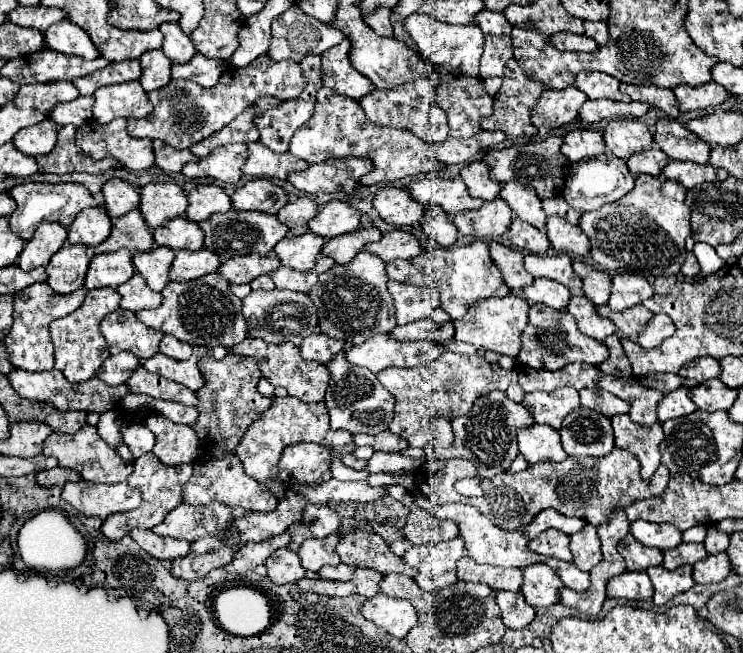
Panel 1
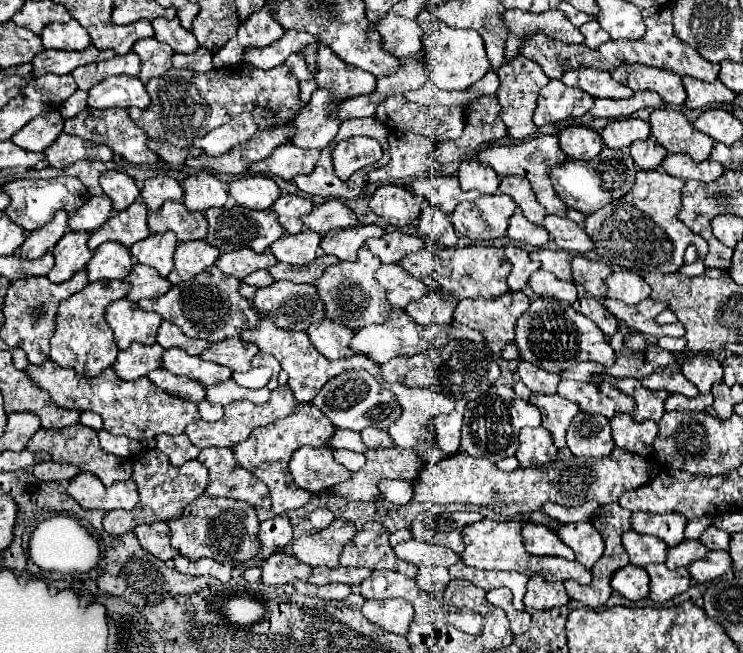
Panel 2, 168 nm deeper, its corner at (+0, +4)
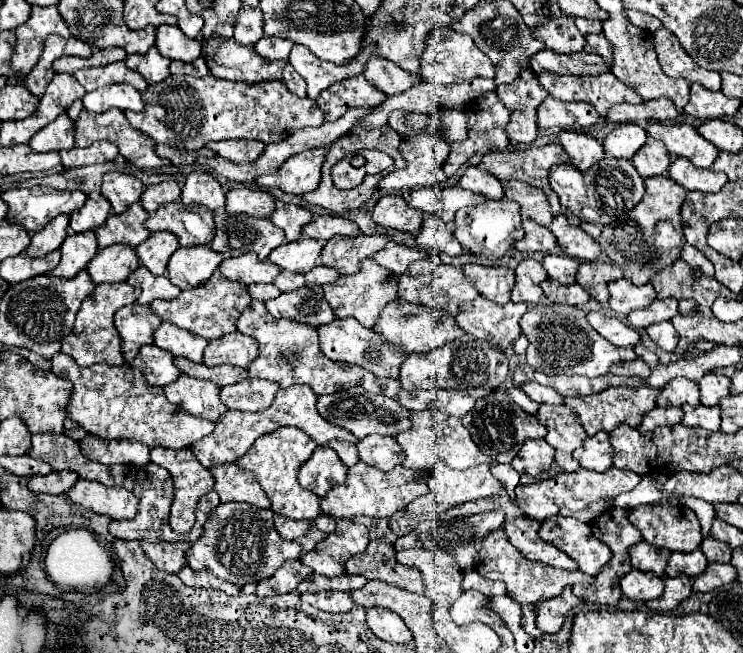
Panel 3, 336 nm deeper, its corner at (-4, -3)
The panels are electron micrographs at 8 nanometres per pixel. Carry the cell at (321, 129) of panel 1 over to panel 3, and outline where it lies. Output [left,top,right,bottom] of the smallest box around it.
[380,136,450,190]

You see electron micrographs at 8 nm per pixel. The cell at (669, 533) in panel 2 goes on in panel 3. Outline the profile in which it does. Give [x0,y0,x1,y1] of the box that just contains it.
[628,504,702,552]

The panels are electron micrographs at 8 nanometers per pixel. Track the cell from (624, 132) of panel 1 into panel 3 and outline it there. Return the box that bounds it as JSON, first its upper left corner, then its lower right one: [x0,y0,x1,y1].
[604,124,646,158]

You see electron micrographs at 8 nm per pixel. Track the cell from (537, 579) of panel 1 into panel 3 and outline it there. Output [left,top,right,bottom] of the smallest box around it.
[536,588,580,634]

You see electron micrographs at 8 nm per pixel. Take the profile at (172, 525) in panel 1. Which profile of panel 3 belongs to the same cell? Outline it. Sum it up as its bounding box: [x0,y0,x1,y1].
[186,504,302,586]

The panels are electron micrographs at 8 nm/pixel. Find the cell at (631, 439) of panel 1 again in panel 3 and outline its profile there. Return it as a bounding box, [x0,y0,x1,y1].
[610,424,656,476]

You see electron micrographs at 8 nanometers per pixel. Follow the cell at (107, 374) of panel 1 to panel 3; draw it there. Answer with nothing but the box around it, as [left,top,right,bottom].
[132,344,180,386]

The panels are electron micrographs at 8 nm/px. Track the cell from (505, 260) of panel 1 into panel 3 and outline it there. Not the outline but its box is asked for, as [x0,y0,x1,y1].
[512,258,548,304]

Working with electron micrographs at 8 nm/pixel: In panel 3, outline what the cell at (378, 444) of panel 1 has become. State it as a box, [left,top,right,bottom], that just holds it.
[356,434,404,470]

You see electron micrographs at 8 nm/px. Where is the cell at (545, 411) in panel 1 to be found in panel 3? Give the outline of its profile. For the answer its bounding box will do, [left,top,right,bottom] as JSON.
[538,404,586,472]

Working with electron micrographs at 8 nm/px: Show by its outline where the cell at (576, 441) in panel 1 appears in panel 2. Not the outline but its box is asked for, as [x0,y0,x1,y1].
[566,413,614,457]

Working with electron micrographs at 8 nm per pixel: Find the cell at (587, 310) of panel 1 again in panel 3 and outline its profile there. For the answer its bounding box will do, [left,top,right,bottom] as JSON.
[588,312,640,348]

